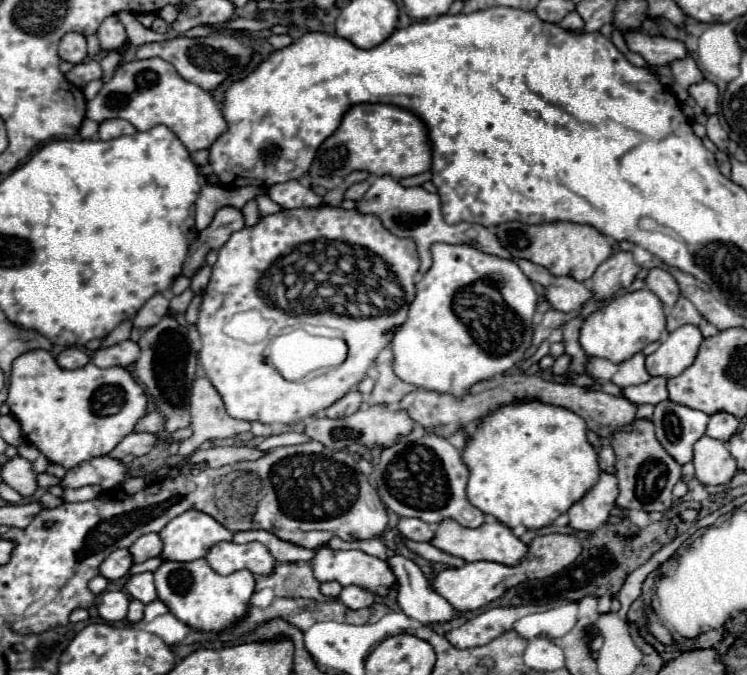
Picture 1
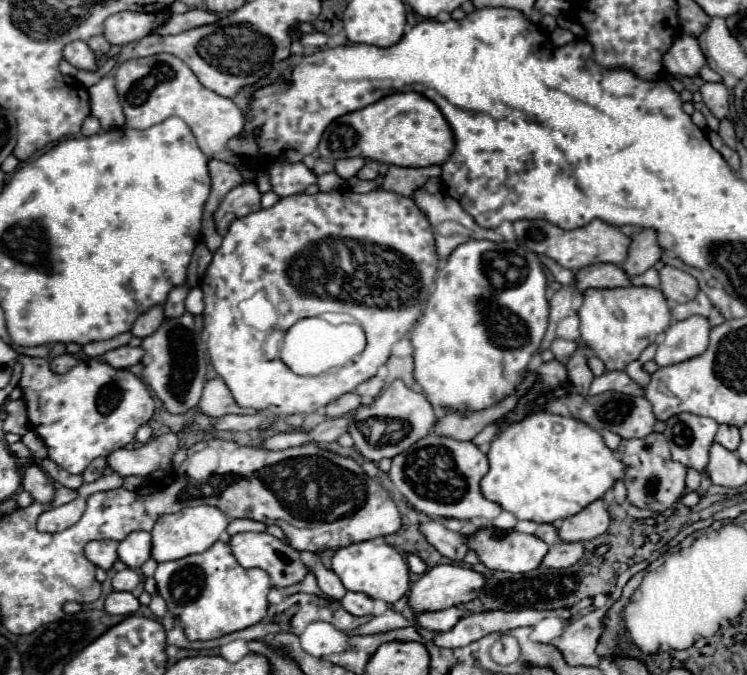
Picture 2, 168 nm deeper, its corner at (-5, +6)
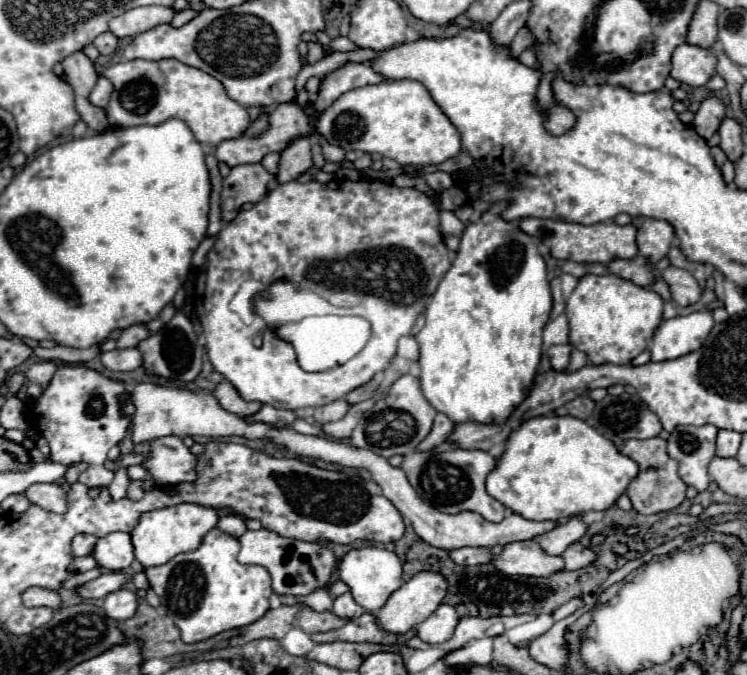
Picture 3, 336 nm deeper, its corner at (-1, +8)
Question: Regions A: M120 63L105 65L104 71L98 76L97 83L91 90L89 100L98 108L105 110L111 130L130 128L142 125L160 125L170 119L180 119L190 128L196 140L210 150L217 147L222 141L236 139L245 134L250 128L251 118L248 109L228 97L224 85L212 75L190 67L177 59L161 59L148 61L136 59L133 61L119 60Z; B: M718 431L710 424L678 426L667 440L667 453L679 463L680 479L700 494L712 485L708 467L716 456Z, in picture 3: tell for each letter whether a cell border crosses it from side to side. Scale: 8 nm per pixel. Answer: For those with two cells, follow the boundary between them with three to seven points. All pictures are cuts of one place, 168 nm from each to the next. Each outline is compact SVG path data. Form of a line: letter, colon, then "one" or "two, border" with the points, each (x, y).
A: two, border (100, 75), (105, 76), (113, 86), (109, 100), (104, 107), (105, 109)
B: one

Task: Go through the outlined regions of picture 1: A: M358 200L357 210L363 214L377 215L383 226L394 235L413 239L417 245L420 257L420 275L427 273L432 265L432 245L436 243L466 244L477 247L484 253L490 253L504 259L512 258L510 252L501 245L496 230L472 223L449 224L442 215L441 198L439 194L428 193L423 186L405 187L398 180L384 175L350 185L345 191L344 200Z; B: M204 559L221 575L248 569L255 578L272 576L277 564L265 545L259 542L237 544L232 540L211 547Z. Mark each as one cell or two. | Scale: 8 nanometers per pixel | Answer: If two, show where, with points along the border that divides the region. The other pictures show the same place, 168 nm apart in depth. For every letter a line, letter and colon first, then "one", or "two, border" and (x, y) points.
A: two, border (372, 179), (364, 195), (358, 200)
B: one

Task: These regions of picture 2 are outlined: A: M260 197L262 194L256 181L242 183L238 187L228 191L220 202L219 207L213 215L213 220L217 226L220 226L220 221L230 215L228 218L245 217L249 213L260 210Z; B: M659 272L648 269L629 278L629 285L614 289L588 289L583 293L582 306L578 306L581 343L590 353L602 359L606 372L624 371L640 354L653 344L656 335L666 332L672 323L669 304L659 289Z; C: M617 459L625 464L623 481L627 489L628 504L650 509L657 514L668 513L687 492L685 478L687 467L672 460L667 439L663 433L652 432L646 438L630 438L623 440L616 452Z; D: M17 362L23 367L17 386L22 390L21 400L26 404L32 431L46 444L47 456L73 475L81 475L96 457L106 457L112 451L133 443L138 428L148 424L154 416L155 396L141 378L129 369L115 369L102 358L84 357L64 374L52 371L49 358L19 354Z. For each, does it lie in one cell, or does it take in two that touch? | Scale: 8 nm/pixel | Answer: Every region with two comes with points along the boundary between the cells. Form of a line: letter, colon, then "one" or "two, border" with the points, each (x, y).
A: one
B: two, border (629, 284), (644, 285), (658, 288)
C: one
D: one

